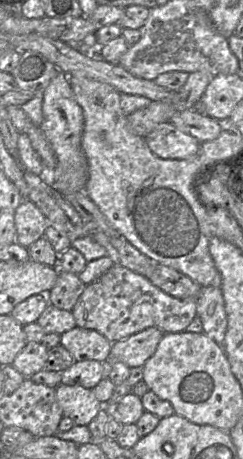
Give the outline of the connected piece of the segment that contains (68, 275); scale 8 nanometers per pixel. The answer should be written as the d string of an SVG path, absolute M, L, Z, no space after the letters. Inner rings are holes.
M59 270L55 285L47 293L48 302L57 308L72 311L85 287L78 274Z

